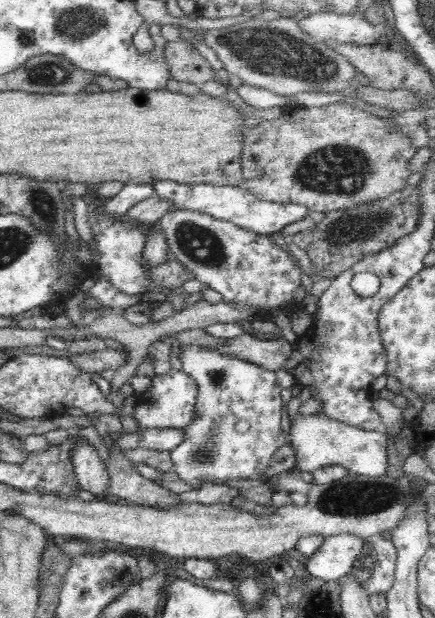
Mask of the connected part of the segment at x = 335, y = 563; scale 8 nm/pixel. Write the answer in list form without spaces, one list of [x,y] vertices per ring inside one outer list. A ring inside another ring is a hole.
[[[340,533],[324,539],[321,548],[306,561],[313,577],[326,581],[342,580],[353,571],[353,565],[367,542],[355,533]]]

